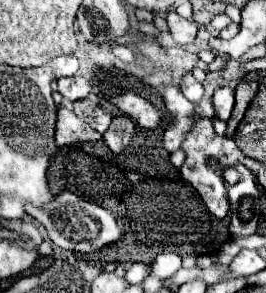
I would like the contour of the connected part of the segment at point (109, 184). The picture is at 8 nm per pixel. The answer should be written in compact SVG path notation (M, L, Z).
M148 94L148 98L156 100L156 108L162 112L162 120L156 128L136 128L124 154L112 154L104 140L60 148L48 166L50 190L54 194L70 190L84 200L104 206L116 216L122 240L114 246L114 254L108 252L108 260L142 262L150 266L160 252L174 252L182 258L218 254L222 246L232 240L228 230L230 218L220 220L212 216L198 192L182 178L180 170L170 164L170 154L162 144L168 112L162 98L154 94Z

